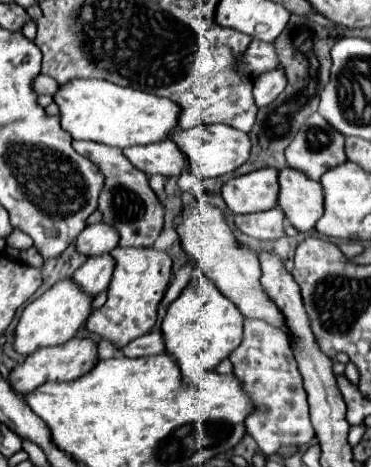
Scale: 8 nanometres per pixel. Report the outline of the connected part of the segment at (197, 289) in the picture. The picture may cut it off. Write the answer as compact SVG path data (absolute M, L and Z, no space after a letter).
M203 275L195 277L195 283L189 283L169 305L167 315L161 323L165 349L171 351L171 355L177 359L183 381L199 381L205 371L215 369L221 359L229 357L229 353L243 341L243 323L245 317L241 315L237 305L229 301L213 281Z

